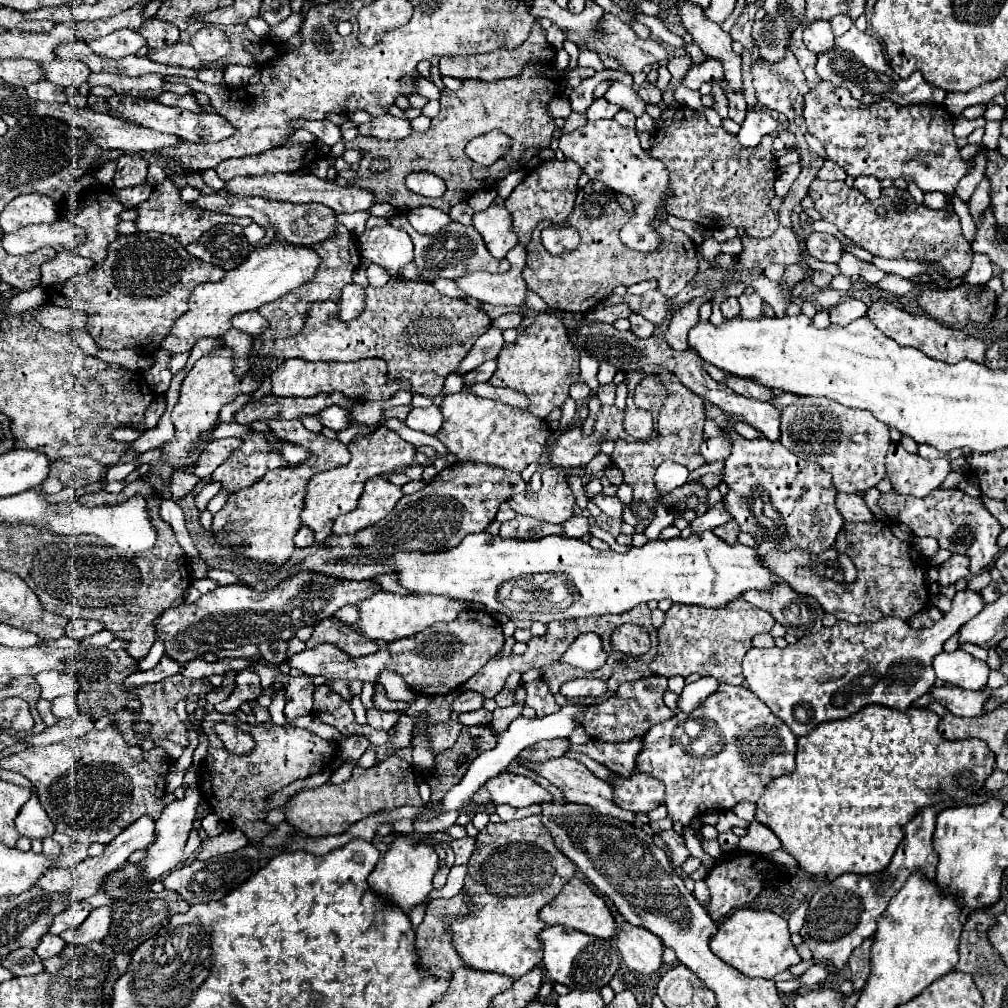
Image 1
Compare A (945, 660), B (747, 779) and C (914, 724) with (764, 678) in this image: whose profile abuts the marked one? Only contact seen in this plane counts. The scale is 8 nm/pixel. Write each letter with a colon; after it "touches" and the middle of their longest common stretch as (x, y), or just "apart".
A: touches (932, 664)
B: touches (772, 712)
C: touches (856, 712)

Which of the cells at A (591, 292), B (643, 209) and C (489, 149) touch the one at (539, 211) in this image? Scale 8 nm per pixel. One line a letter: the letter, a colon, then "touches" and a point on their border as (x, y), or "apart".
A: touches (533, 230)
B: touches (576, 163)
C: apart

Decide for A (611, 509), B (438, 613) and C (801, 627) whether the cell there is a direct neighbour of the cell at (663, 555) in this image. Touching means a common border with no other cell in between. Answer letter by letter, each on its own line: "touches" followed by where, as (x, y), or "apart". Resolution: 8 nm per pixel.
A: apart
B: touches (440, 594)
C: touches (759, 589)

